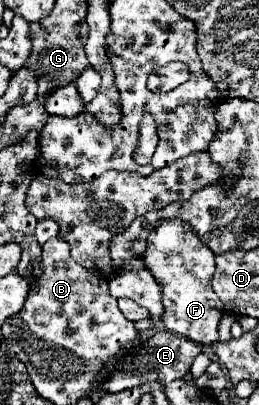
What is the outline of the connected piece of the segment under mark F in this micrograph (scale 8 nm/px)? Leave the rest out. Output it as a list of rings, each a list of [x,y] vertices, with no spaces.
[[[164,220],[158,224],[158,228],[150,234],[146,248],[146,268],[164,286],[164,326],[194,342],[216,342],[218,322],[224,316],[224,306],[212,290],[216,256],[196,238],[192,228],[178,220]]]

